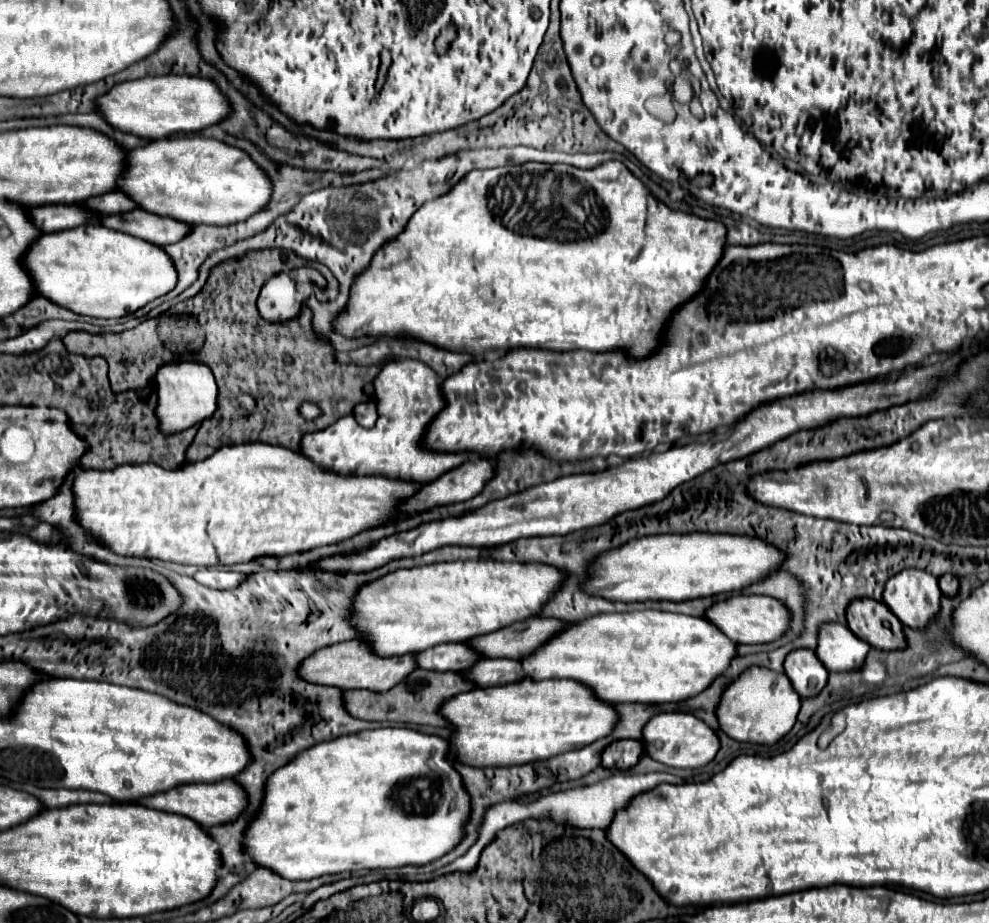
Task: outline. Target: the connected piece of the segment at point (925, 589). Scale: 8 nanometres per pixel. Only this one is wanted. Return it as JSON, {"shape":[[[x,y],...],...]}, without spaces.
{"shape":[[[904,569],[888,579],[884,603],[908,627],[922,627],[940,609],[938,579],[922,569]]]}

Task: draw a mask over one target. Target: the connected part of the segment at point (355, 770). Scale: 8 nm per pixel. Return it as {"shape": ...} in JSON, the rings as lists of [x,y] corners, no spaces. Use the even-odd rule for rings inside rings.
{"shape":[[[392,727],[362,731],[362,733],[338,737],[334,741],[318,743],[298,753],[294,761],[288,761],[282,769],[276,769],[276,773],[268,777],[264,789],[266,791],[264,791],[262,807],[244,829],[242,849],[246,857],[250,857],[250,861],[274,871],[276,875],[288,881],[308,881],[322,875],[334,875],[334,873],[358,871],[358,869],[392,869],[392,867],[402,867],[402,865],[430,863],[458,845],[458,841],[462,839],[462,821],[466,821],[466,813],[470,811],[470,803],[468,803],[470,797],[466,797],[466,789],[462,789],[462,779],[458,777],[452,761],[446,757],[446,741],[436,735],[424,735],[410,729],[392,729]]]}

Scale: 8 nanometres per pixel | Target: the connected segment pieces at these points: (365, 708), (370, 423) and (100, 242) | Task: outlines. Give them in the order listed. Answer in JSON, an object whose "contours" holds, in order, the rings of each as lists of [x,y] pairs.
{"contours":[[[[414,669],[402,683],[394,685],[386,693],[370,693],[364,689],[358,691],[342,691],[342,701],[348,713],[356,719],[364,721],[396,721],[396,723],[416,723],[416,725],[432,725],[432,727],[448,727],[448,721],[444,721],[438,715],[438,707],[442,701],[472,691],[474,685],[470,685],[462,673],[430,673]]],[[[368,401],[356,405],[354,407],[354,417],[362,427],[374,427],[378,418],[376,403]]],[[[80,225],[58,233],[42,233],[42,237],[36,237],[32,241],[30,249],[22,259],[22,265],[34,285],[36,297],[44,297],[72,313],[98,319],[118,319],[128,313],[134,313],[146,303],[174,289],[178,279],[174,263],[170,261],[170,257],[166,257],[166,253],[162,253],[158,245],[154,247],[146,241],[138,241],[136,237],[116,233],[102,225]]]]}

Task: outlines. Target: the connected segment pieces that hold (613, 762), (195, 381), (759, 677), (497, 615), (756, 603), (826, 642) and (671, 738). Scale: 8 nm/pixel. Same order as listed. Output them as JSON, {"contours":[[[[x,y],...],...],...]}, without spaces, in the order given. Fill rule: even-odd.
{"contours":[[[[612,741],[600,755],[602,767],[606,769],[630,769],[642,755],[640,741]]],[[[184,361],[184,363],[166,363],[156,373],[158,383],[158,421],[162,421],[162,429],[168,433],[176,433],[182,429],[188,429],[190,425],[196,425],[210,417],[216,411],[216,397],[218,387],[214,381],[214,375],[210,373],[210,367],[198,361]]],[[[756,665],[742,671],[724,689],[716,705],[718,725],[728,737],[760,745],[774,745],[780,737],[784,737],[794,727],[798,711],[800,711],[800,697],[790,685],[790,679],[784,673]]],[[[450,561],[412,569],[398,569],[362,585],[356,591],[354,605],[350,611],[350,625],[354,625],[358,637],[366,641],[370,649],[378,653],[378,657],[400,657],[404,653],[420,653],[440,643],[460,643],[476,635],[486,635],[494,629],[502,629],[506,625],[536,615],[564,577],[564,573],[558,573],[558,569],[550,569],[550,565],[500,561]]],[[[738,595],[726,601],[716,601],[712,607],[706,609],[704,619],[718,627],[734,643],[770,643],[782,637],[790,627],[788,609],[778,599],[764,595]]],[[[822,623],[818,633],[816,655],[828,671],[854,671],[864,663],[868,651],[870,645],[858,639],[846,625]]],[[[690,713],[652,715],[642,729],[642,743],[644,743],[644,753],[654,761],[670,767],[690,767],[690,769],[708,765],[720,749],[720,741],[716,733],[708,725],[702,725],[702,721],[698,721]]]]}

